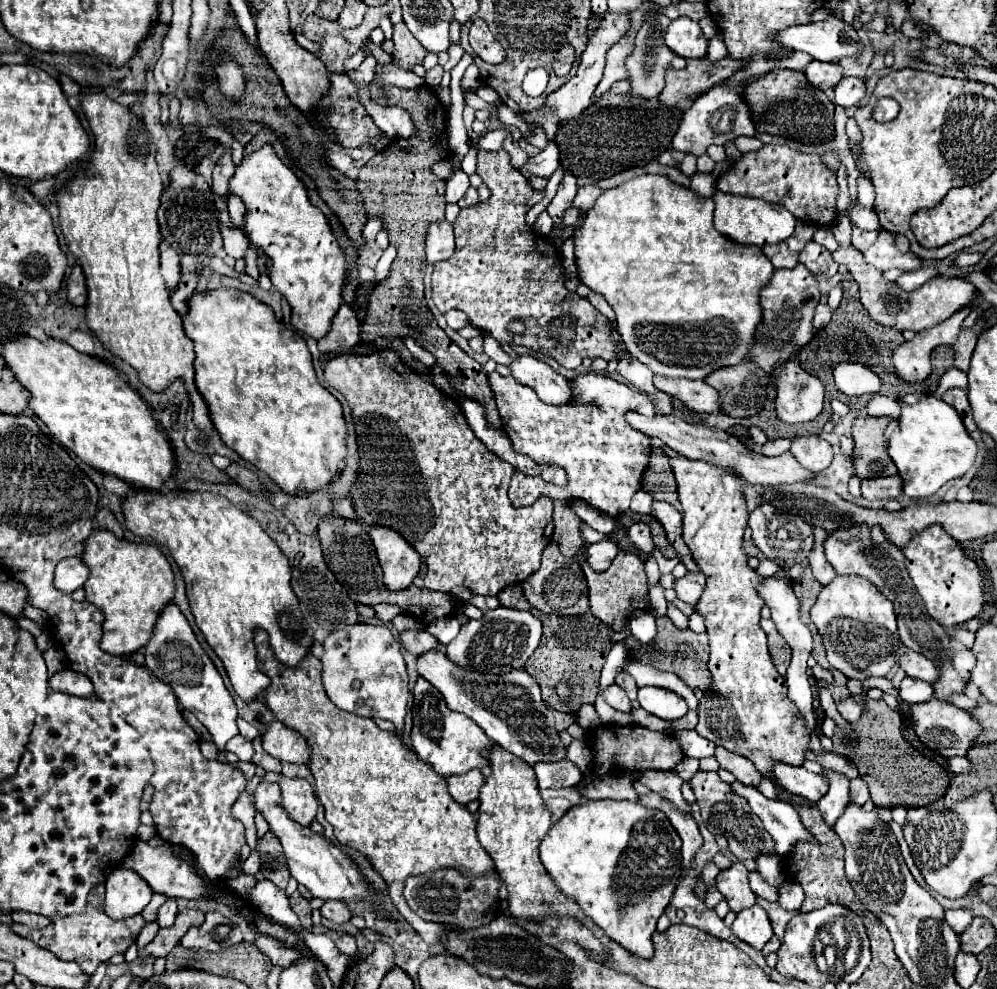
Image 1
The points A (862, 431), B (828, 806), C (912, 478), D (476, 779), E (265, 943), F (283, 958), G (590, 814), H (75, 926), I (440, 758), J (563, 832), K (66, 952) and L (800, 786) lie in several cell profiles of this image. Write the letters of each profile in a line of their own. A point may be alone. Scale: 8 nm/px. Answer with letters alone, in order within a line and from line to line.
A
B
C
D
E F
G J
H K
I
L

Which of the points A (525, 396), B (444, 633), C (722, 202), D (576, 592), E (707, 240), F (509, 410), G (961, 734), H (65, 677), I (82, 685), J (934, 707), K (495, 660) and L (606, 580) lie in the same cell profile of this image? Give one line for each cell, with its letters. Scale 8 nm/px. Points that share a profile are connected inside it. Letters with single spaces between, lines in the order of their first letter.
A F
B
C
D
E
G J
H I
K
L

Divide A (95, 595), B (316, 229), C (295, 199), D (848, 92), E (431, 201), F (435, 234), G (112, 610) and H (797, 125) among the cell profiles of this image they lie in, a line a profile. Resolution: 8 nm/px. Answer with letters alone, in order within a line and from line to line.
A G
B C
D
E
F
H

